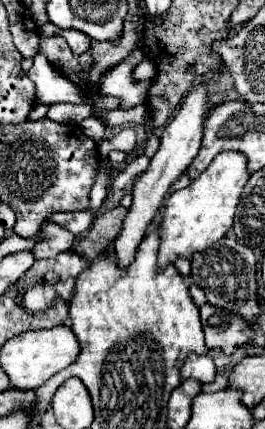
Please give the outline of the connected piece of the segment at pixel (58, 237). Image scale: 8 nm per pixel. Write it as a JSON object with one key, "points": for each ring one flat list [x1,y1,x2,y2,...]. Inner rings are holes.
{"points":[[44,222,42,224,42,232,44,232,44,238,42,242,38,242,34,246,34,256,36,260,42,260,42,258,56,258,60,252,66,252,72,248,74,244,74,234,70,234,68,230,52,224,52,222]]}

